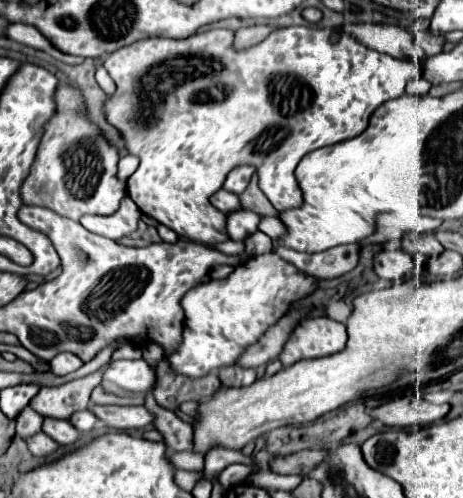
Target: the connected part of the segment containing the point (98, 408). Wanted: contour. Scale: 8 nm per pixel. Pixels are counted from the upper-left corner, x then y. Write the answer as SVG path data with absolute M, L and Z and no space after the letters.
M93 405L91 411L97 419L107 423L111 429L141 429L153 423L153 415L145 407L115 407L115 405Z

